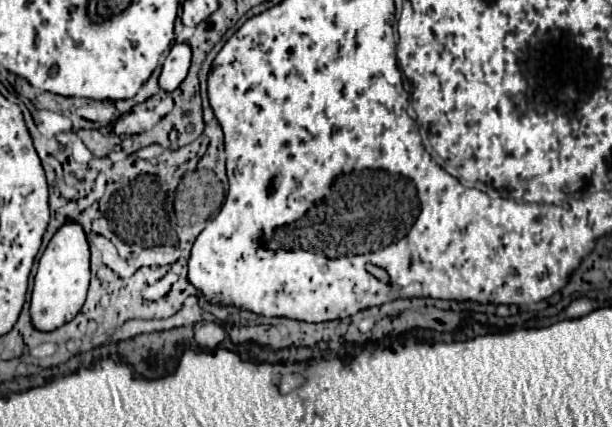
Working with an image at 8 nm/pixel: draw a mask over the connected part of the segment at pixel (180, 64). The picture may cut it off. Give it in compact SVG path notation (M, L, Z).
M175 43L163 61L159 87L163 91L175 91L187 77L189 65L191 65L191 47L185 43Z

